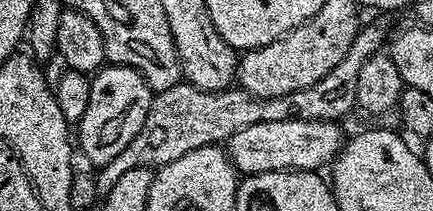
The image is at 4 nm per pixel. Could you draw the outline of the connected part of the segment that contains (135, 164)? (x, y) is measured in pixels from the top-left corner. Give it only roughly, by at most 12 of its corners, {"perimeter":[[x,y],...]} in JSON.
{"perimeter":[[361,25],[322,80],[257,99],[183,80],[153,97],[138,136],[95,171],[165,166],[270,120],[341,120],[390,31]]}

